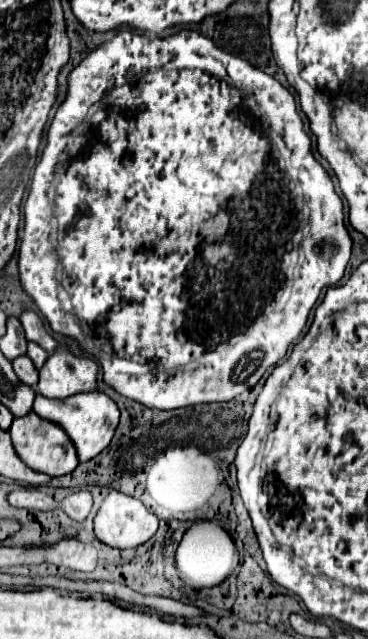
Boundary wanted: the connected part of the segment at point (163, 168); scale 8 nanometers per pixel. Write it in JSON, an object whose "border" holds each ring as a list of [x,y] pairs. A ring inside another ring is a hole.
{"border":[[[120,31],[110,41],[98,45],[94,51],[90,51],[78,67],[74,67],[68,75],[68,91],[66,99],[58,107],[50,127],[48,127],[48,139],[46,147],[42,151],[42,159],[36,165],[32,185],[28,191],[28,199],[24,203],[24,233],[18,247],[18,275],[20,275],[20,287],[22,291],[34,301],[40,315],[46,317],[54,333],[60,333],[64,337],[72,337],[78,341],[80,351],[84,351],[84,335],[80,331],[80,325],[86,329],[92,329],[92,357],[102,363],[102,379],[106,385],[110,385],[116,393],[138,401],[140,405],[148,409],[162,409],[172,411],[180,407],[200,405],[200,403],[224,403],[232,401],[236,395],[240,395],[246,389],[252,389],[264,371],[268,367],[274,367],[288,351],[288,347],[298,339],[302,333],[308,315],[318,301],[320,293],[328,285],[336,285],[350,259],[350,247],[352,239],[348,235],[348,229],[344,225],[344,207],[340,197],[334,191],[334,183],[326,169],[314,159],[310,137],[304,131],[302,117],[297,111],[297,103],[292,93],[282,87],[274,77],[266,75],[264,71],[254,69],[250,63],[242,61],[242,75],[232,79],[230,71],[224,69],[224,59],[214,55],[228,55],[221,48],[216,47],[208,37],[196,33],[196,31],[180,31],[170,37],[146,37],[136,35],[132,31]],[[88,105],[92,105],[94,113],[88,115]],[[80,123],[84,123],[82,137],[84,143],[76,143],[76,153],[70,155],[68,151],[68,173],[76,173],[76,181],[80,181],[80,189],[88,193],[88,205],[80,207],[80,217],[72,217],[72,227],[68,227],[68,235],[60,235],[57,247],[48,245],[50,239],[50,219],[52,219],[52,207],[46,201],[46,191],[52,181],[52,171],[56,167],[58,155],[64,153],[66,159],[66,141],[68,133],[76,129]],[[62,265],[64,273],[70,279],[70,295],[72,295],[72,311],[80,325],[72,321],[72,315],[64,313],[58,303],[58,281],[56,281],[56,267]],[[145,363],[153,363],[152,368],[145,373]]]}

